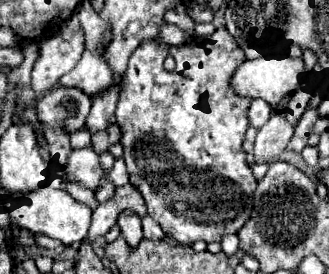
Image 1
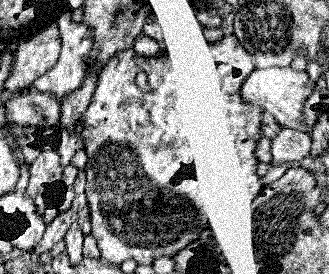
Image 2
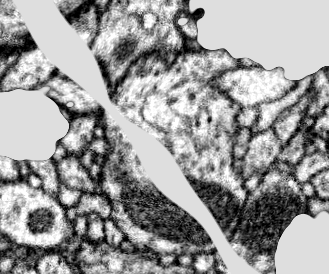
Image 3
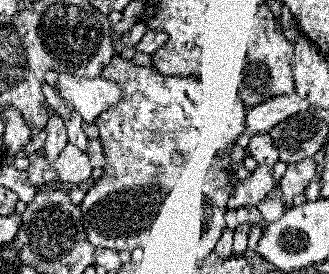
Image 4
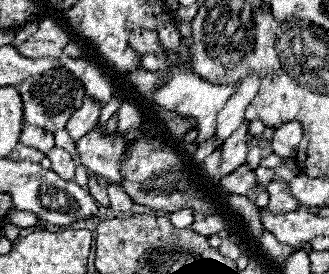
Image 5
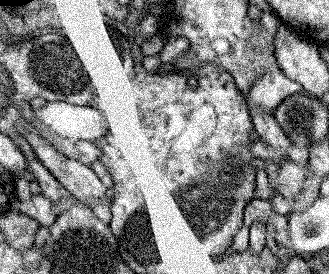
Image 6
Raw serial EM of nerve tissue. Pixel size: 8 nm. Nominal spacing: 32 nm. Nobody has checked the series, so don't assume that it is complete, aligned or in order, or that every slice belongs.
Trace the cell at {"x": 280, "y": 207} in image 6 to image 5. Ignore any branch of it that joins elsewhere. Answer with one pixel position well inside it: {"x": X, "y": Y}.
{"x": 60, "y": 162}

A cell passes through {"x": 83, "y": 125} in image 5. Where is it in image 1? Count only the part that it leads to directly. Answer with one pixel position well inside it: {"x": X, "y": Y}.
{"x": 102, "y": 110}

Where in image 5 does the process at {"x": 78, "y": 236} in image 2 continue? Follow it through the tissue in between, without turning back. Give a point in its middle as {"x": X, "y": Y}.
{"x": 97, "y": 185}

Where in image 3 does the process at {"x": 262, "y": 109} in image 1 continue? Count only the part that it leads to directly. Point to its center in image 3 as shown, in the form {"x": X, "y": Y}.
{"x": 247, "y": 118}

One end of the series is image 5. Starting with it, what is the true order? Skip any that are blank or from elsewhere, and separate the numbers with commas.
5, 4, 3, 6, 1, 2

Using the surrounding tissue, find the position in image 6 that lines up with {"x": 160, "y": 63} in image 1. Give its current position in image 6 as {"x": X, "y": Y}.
{"x": 200, "y": 82}

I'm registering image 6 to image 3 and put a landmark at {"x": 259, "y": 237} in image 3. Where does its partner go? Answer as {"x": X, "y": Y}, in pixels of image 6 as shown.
{"x": 100, "y": 273}

